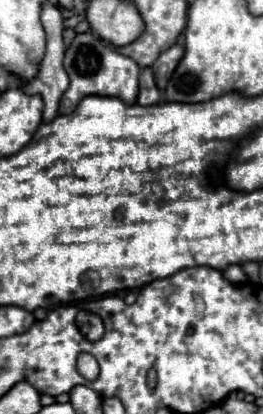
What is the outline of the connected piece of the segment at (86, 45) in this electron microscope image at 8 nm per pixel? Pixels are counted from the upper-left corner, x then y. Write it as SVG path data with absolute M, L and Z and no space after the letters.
M80 33L74 37L72 45L66 49L64 69L70 77L70 87L64 91L60 101L62 115L72 113L76 105L88 95L108 95L108 97L118 97L124 103L136 103L140 67L130 57L114 53L112 47L106 47L92 33Z

